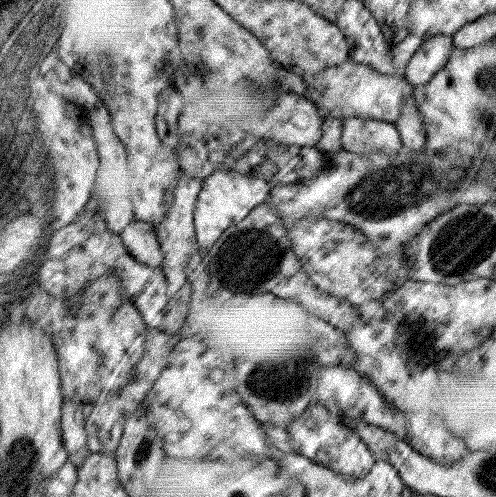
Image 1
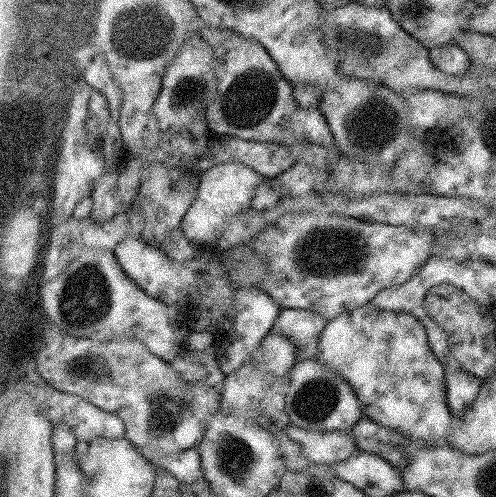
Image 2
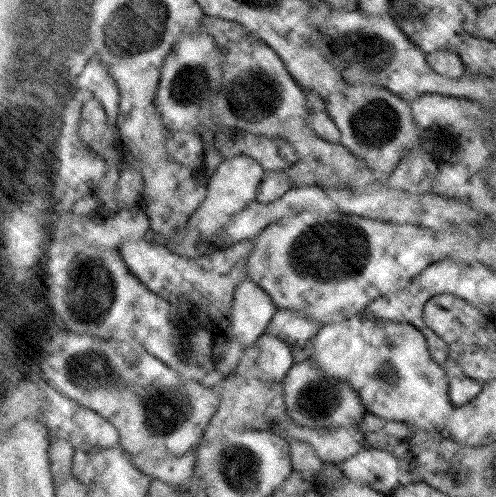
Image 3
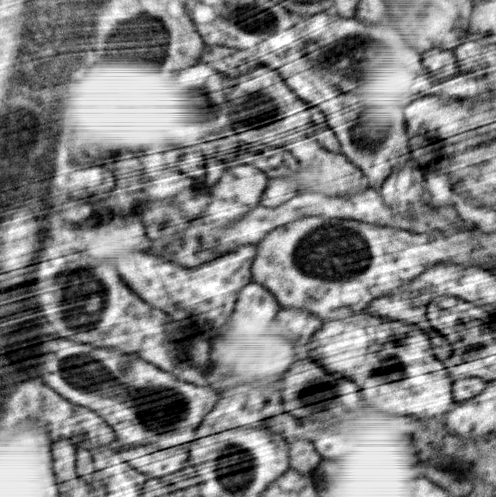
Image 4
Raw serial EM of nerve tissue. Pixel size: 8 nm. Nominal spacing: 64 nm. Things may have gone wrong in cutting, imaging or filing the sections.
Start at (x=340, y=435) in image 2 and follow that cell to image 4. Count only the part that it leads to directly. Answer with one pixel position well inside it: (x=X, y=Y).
(x=333, y=447)

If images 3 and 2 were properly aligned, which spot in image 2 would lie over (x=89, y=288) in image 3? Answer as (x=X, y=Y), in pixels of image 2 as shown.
(x=85, y=296)

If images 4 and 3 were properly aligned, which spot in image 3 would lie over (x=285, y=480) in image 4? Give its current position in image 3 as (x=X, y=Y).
(x=289, y=484)

